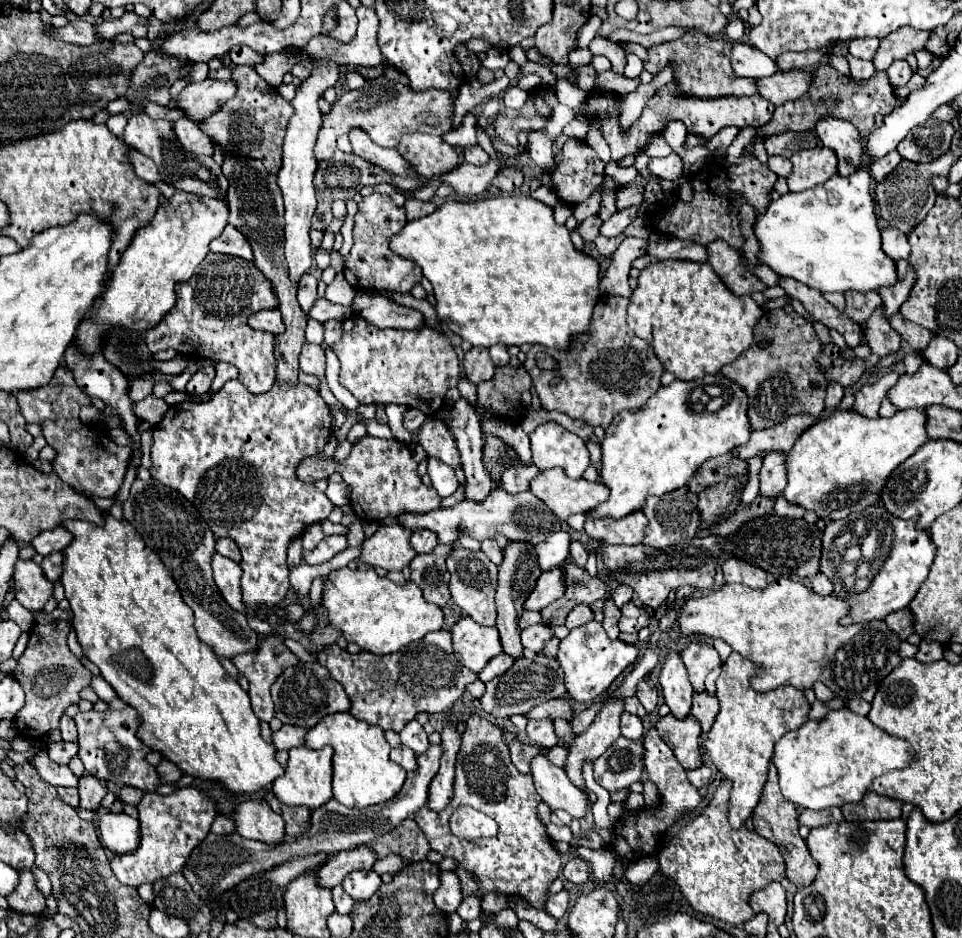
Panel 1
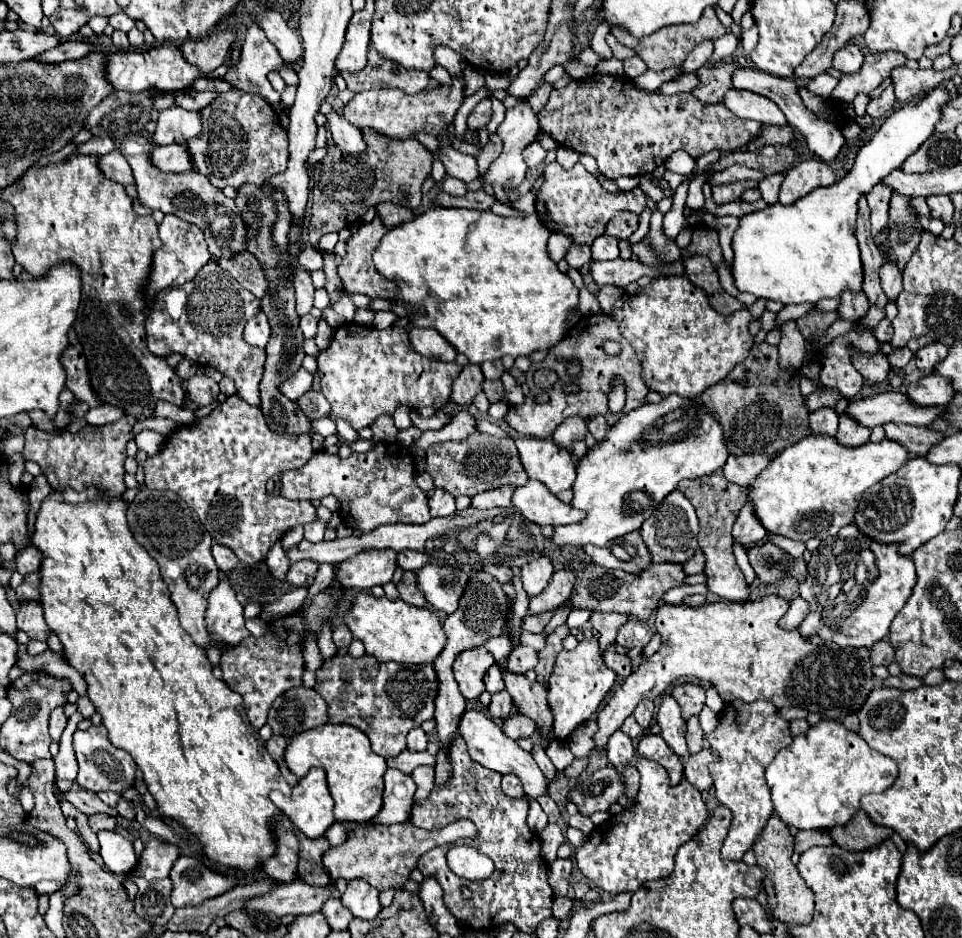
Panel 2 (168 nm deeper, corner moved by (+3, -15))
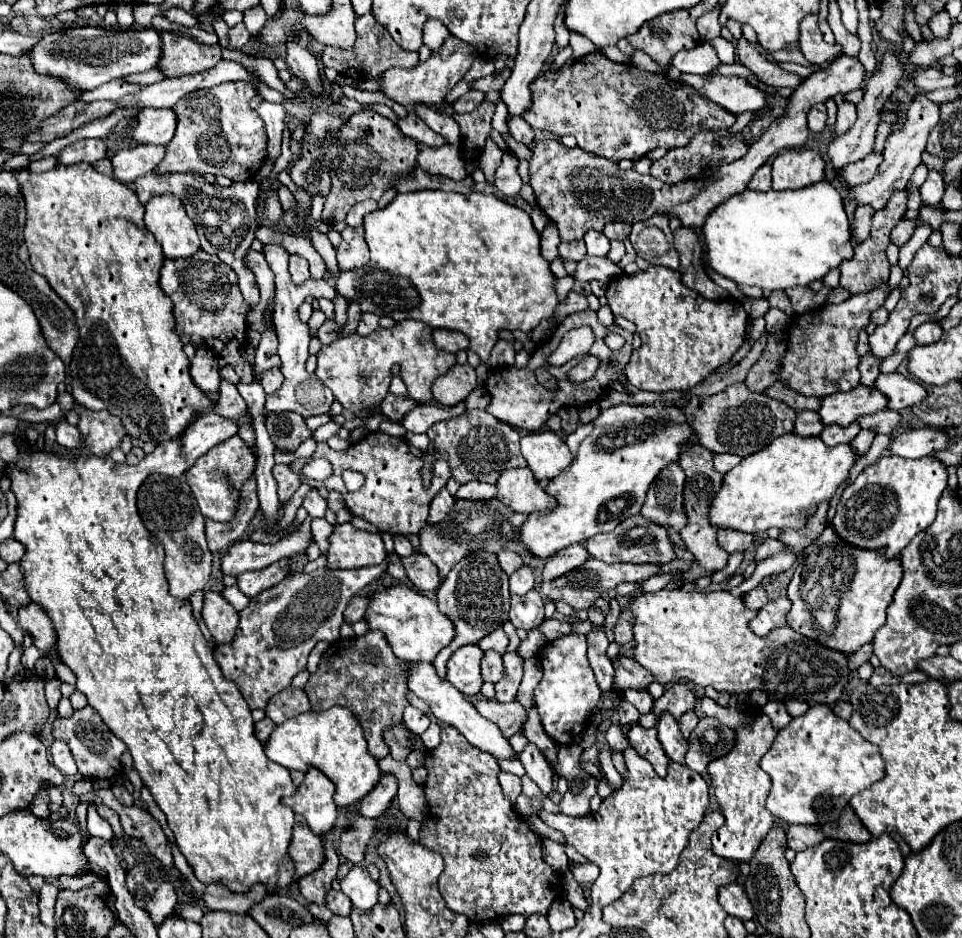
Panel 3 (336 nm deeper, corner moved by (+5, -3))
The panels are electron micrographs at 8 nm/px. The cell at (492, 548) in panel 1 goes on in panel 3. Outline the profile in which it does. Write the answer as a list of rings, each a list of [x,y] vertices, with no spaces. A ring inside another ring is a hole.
[[[499,551],[497,557],[499,557],[499,563],[501,563],[501,569],[503,569],[507,575],[511,575],[513,571],[517,571],[517,569],[523,565],[521,557],[519,557],[517,553],[513,553],[513,551]]]

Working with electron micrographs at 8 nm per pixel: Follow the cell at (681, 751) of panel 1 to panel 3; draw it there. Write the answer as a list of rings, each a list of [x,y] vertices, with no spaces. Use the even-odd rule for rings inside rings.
[[[631,725],[631,729],[627,731],[627,739],[631,741],[631,747],[643,757],[647,759],[653,769],[657,771],[657,775],[665,777],[667,775],[667,765],[669,765],[669,759],[657,739],[657,731],[651,727],[651,729],[645,729],[641,725]]]

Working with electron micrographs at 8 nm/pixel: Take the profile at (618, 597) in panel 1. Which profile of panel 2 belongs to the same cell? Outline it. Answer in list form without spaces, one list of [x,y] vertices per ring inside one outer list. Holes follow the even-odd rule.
[[[593,611],[591,615],[591,623],[593,627],[599,631],[599,645],[601,645],[601,651],[615,643],[615,635],[617,635],[617,629],[627,621],[629,617],[623,615],[623,613],[603,613],[603,611]]]

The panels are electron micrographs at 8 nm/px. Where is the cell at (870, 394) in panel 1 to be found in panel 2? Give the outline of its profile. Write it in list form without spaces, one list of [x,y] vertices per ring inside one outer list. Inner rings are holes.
[[[841,415],[839,419],[839,431],[837,431],[837,439],[839,443],[847,445],[847,447],[857,447],[869,441],[871,429],[863,427],[861,423],[855,423],[855,419],[851,419],[849,415]]]

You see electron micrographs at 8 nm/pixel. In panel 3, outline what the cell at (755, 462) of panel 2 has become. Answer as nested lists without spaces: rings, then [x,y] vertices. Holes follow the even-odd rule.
[[[729,453],[713,455],[713,467],[715,467],[717,473],[727,473],[727,471],[733,469],[737,463],[741,463],[741,457],[737,457],[737,455],[729,455]]]

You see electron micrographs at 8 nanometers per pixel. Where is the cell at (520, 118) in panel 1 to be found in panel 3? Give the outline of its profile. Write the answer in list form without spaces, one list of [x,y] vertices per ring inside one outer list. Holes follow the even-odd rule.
[[[489,139],[485,149],[481,151],[481,157],[479,157],[479,167],[483,169],[489,185],[493,185],[493,177],[495,177],[497,167],[501,165],[501,157],[503,157],[503,151]]]

